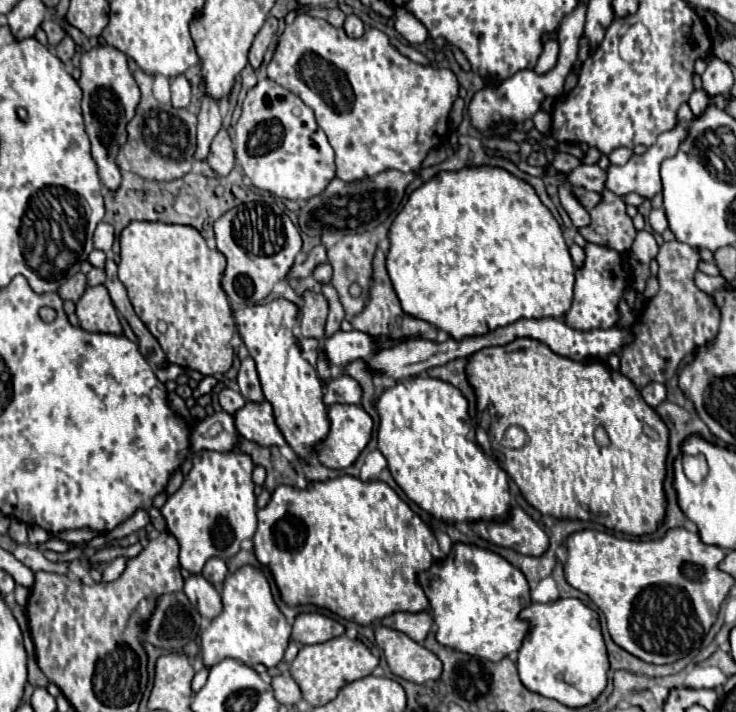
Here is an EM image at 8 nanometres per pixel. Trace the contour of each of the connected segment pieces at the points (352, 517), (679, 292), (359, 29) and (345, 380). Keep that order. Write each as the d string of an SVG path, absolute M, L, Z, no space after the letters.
M339 476L335 480L327 480L327 482L315 482L311 490L299 490L299 488L293 488L293 486L279 486L273 494L271 494L271 500L269 504L257 512L257 520L259 520L259 526L257 526L257 532L253 536L253 542L255 542L255 556L261 564L269 566L277 586L279 586L279 592L281 592L281 598L285 604L289 606L299 606L299 604L313 604L317 608L325 608L325 610L331 610L333 614L345 618L345 620L351 620L351 622L357 622L359 626L371 626L379 620L383 620L385 616L391 616L395 612L427 612L431 606L429 606L429 600L417 580L417 574L419 572L425 572L429 570L435 562L443 562L445 560L445 554L441 552L439 544L437 544L437 538L433 536L433 532L429 530L429 526L397 496L397 492L387 486L385 482L381 480L369 480L369 482L361 482L359 478L353 478L353 476Z
M665 242L657 254L659 262L659 292L649 300L645 312L633 324L631 334L633 340L623 344L621 348L621 368L637 388L647 386L649 382L665 384L671 376L675 376L681 360L693 350L693 346L701 346L717 334L717 306L709 302L709 296L701 292L693 284L693 274L697 272L699 254L683 242Z
M351 14L351 16L347 16L343 30L345 30L345 34L347 34L347 36L351 36L351 38L361 38L361 36L363 36L363 32L365 32L363 22L361 22L357 16L353 16L353 14Z
M341 374L337 378L333 378L329 384L327 384L327 394L323 398L323 402L327 406L335 404L335 402L343 402L343 404L359 404L361 402L361 396L363 396L363 390L361 390L361 384L347 376L347 374Z

